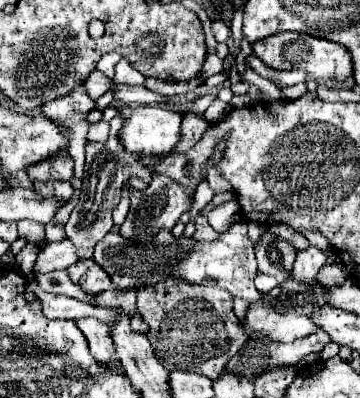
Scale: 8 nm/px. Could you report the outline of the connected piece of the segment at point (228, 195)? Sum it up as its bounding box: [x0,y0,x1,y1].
[201,190,235,214]

